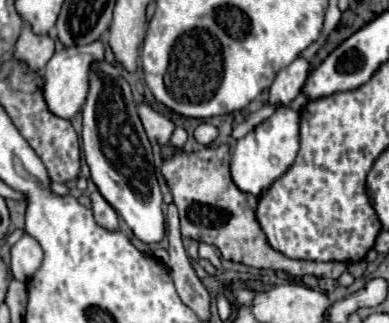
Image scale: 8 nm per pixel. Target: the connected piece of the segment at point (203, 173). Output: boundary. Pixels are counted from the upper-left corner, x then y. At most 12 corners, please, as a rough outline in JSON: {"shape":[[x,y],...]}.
{"shape":[[229,144],[181,152],[161,174],[181,234],[225,260],[337,280],[345,262],[269,246],[257,198],[231,180]]}

